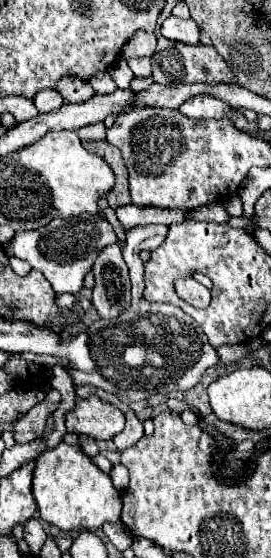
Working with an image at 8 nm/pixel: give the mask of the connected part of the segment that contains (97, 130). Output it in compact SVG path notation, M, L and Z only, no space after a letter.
M97 122L97 124L89 124L89 126L83 126L77 130L79 134L79 140L85 142L85 140L103 140L105 138L105 124L103 122Z

